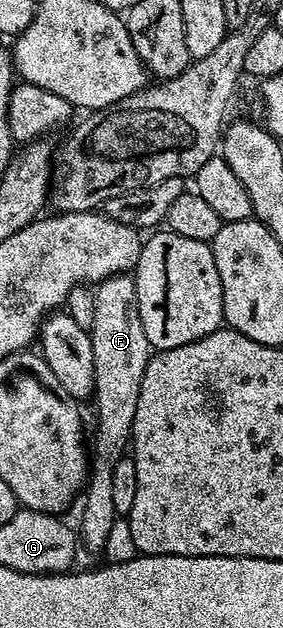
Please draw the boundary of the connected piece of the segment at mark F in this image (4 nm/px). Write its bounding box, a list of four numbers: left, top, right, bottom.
[80,275,152,550]

